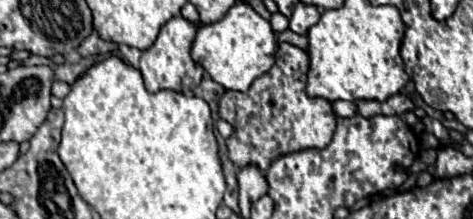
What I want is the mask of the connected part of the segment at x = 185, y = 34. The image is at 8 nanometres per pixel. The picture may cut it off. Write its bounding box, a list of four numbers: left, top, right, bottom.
[140,17,204,93]

